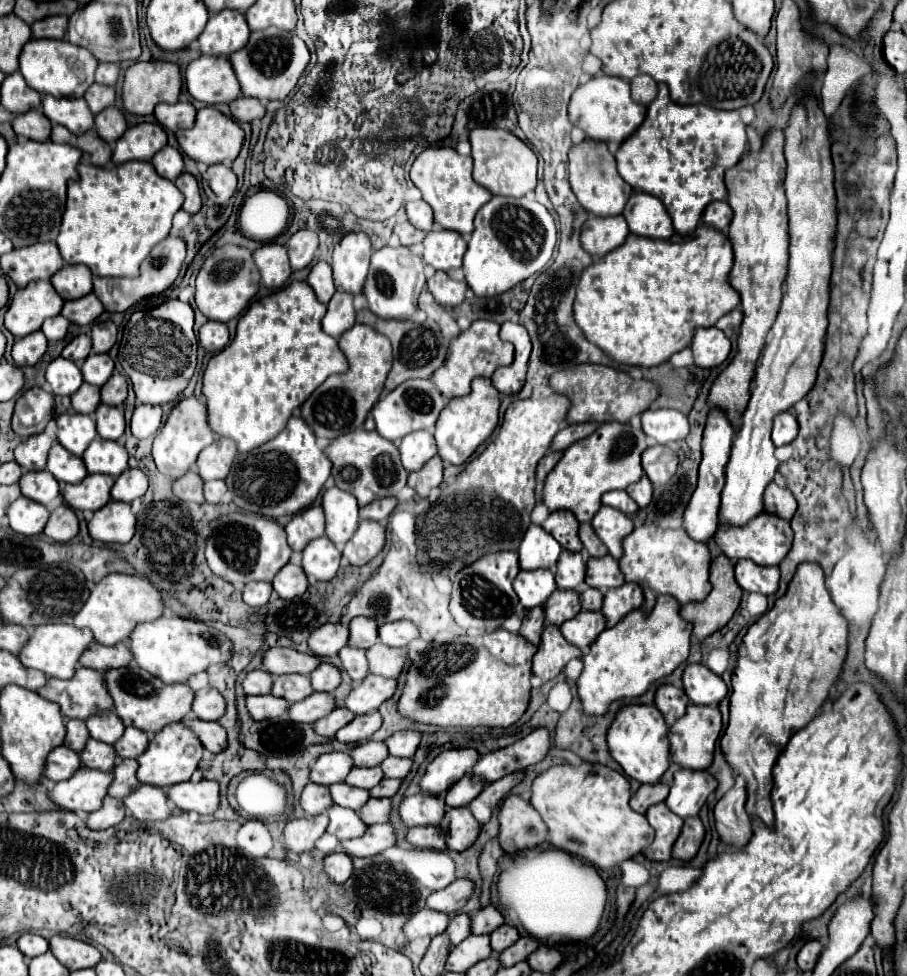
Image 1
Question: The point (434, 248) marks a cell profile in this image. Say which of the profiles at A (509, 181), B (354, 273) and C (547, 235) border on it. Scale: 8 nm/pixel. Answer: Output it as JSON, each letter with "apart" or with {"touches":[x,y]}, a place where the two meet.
{"A":"apart","B":"apart","C":{"touches":[465,252]}}

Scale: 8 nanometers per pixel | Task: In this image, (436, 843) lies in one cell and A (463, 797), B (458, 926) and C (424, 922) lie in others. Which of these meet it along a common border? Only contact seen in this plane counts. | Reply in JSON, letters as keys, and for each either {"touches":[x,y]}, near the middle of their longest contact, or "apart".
{"A":"apart","B":"apart","C":"apart"}

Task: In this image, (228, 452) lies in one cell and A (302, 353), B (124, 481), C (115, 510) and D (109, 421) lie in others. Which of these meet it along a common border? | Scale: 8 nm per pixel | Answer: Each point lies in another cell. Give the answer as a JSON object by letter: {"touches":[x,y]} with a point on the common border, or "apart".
{"A":{"touches":[228,438]},"B":"apart","C":"apart","D":"apart"}

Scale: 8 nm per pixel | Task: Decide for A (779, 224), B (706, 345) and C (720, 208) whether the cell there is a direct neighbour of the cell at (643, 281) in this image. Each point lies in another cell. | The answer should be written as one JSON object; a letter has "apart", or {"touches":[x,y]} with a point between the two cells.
{"A":{"touches":[731,269]},"B":{"touches":[698,328]},"C":{"touches":[713,228]}}

